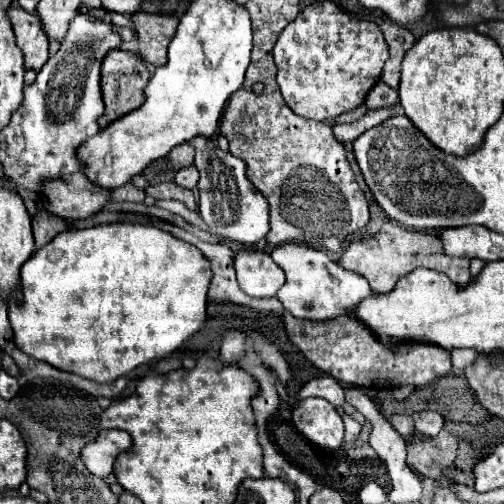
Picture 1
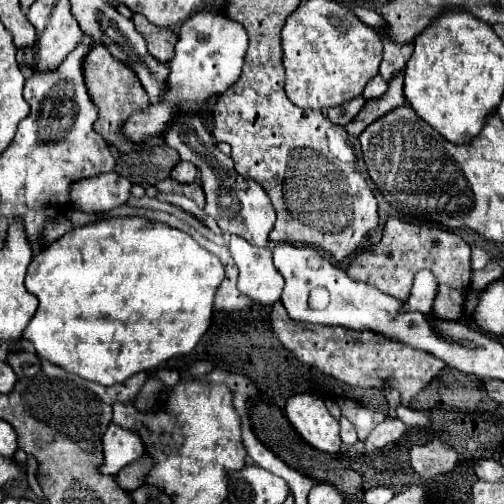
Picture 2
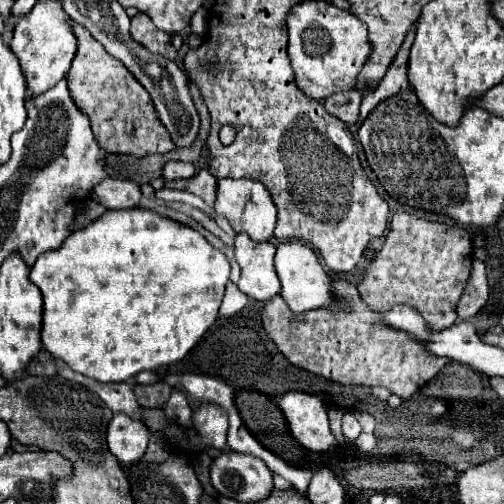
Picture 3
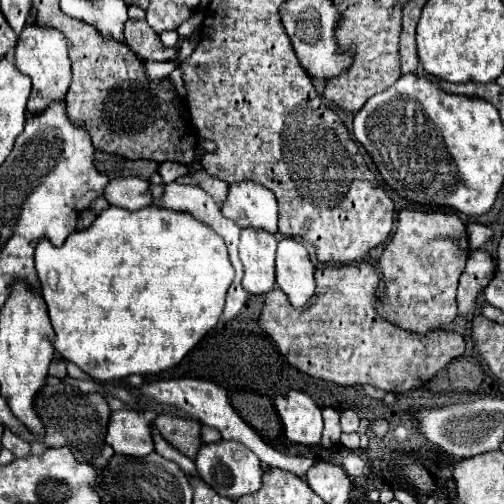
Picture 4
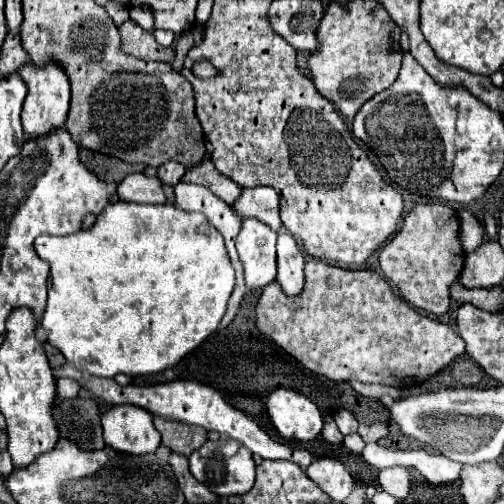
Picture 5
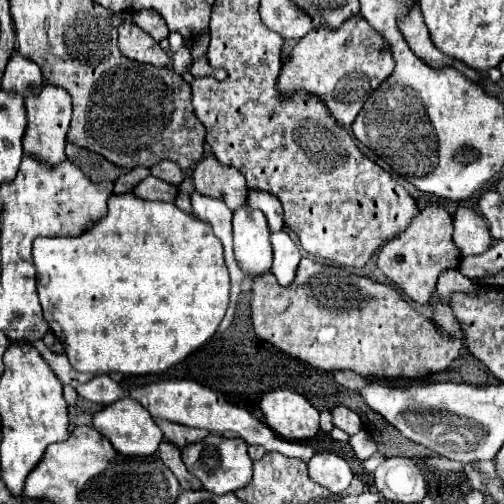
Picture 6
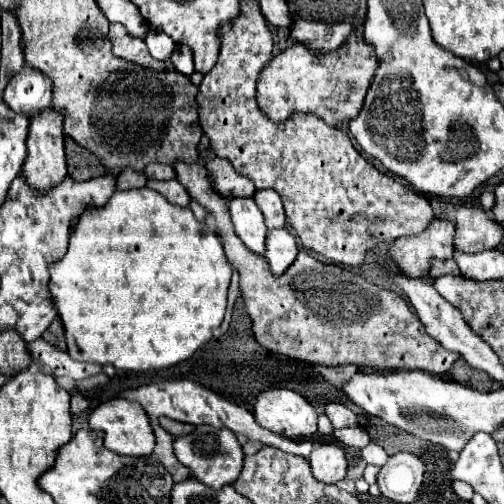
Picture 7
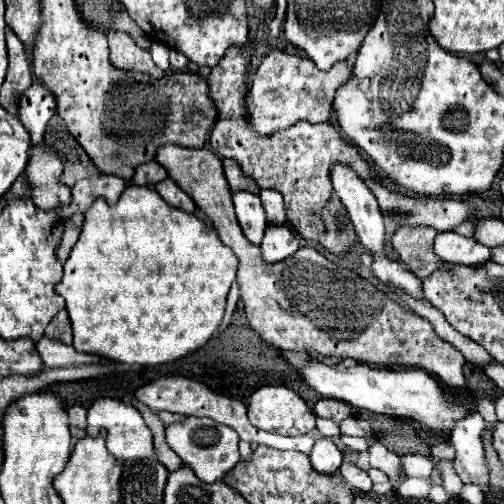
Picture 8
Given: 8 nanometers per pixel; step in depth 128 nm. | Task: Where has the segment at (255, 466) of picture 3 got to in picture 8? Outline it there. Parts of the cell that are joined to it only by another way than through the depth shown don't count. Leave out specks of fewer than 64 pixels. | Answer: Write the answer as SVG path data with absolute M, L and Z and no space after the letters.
M186 416L182 422L166 426L166 440L170 448L184 460L186 466L194 470L194 474L202 482L216 482L226 476L236 464L238 464L238 436L232 432L232 428L224 424L216 424L214 420L208 418L196 418L196 416Z

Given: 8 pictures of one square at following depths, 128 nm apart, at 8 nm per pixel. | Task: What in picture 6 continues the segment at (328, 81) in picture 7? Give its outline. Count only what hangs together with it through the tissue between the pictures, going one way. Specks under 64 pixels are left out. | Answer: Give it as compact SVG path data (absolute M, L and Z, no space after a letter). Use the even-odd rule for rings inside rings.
M358 14L344 22L338 30L328 28L314 28L310 30L290 52L288 60L282 64L278 76L278 92L280 96L294 94L298 90L308 90L316 94L334 120L342 126L350 126L358 112L362 110L364 102L374 92L378 84L392 74L394 60L390 56L388 44L382 36L372 30L366 20ZM340 80L340 90L338 90Z

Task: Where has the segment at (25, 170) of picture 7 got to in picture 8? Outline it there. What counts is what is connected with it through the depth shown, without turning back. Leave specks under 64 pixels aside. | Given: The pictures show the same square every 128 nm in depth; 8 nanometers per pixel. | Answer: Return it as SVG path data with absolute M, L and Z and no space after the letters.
M46 144L36 146L26 166L26 174L28 182L34 188L32 202L40 210L48 212L72 202L72 190L58 180L60 172L62 172L62 162L52 152L52 148L46 148Z

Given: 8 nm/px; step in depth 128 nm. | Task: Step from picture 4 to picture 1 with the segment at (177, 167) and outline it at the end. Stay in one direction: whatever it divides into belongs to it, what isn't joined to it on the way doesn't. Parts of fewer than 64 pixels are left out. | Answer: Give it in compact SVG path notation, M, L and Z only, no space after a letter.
M188 166L188 168L182 168L178 174L176 174L176 184L182 186L182 188L188 188L188 190L194 190L196 184L198 184L198 170L194 166Z

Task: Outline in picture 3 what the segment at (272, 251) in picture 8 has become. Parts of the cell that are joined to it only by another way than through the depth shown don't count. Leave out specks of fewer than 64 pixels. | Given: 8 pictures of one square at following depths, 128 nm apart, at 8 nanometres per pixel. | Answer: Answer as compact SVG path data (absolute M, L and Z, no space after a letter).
M298 240L278 244L274 266L276 266L278 278L280 278L280 284L282 284L280 296L290 306L292 312L302 314L302 312L314 310L314 308L328 308L328 310L336 312L336 310L342 308L342 306L336 304L334 296L330 292L330 274L324 270L324 266L320 264L318 256L314 254L314 250L310 246L298 242Z

